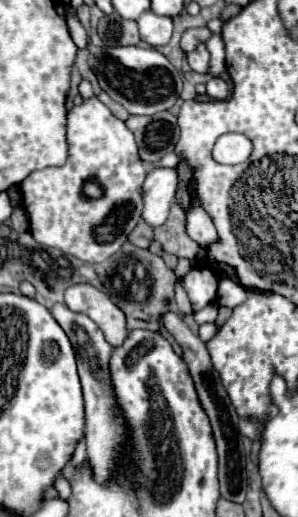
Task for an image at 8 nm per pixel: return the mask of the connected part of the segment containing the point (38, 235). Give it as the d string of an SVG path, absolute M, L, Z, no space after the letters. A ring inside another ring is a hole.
M97 97L85 99L81 105L67 113L67 145L69 157L63 167L47 167L33 171L23 183L23 209L29 215L29 233L41 247L55 247L67 255L75 255L85 263L101 263L115 255L127 241L129 233L137 227L143 211L141 185L147 175L147 165L137 153L133 133L117 119ZM95 181L101 189L101 197L87 197L85 185Z

